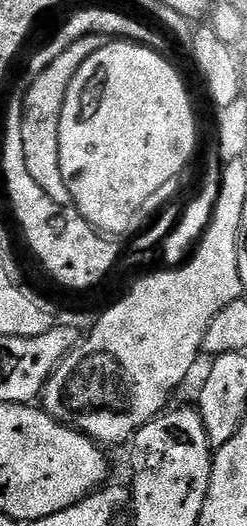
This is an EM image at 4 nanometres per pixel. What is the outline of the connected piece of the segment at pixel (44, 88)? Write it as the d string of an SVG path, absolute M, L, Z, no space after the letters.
M86 36L79 38L77 42L73 42L73 46L69 46L69 50L63 50L46 67L36 82L33 83L33 86L21 96L23 99L21 127L25 146L25 163L29 168L29 174L37 181L37 186L41 186L41 190L45 190L45 194L49 194L49 198L53 198L53 202L58 204L71 204L69 186L65 182L64 175L61 174L61 112L65 110L65 96L69 94L69 86L73 86L73 78L77 78L77 70L81 70L81 66L85 66L85 62L89 58L93 58L93 54L97 54L97 50L101 50L104 46L104 37Z

